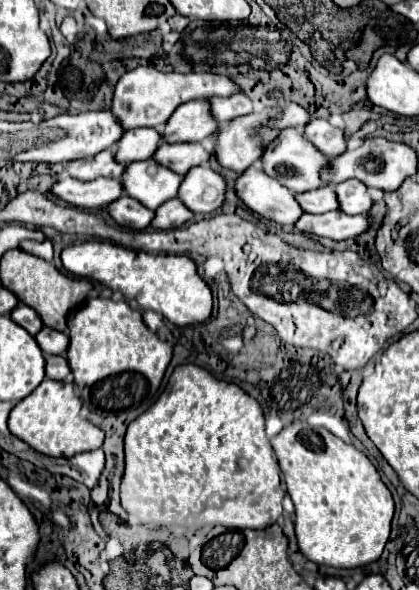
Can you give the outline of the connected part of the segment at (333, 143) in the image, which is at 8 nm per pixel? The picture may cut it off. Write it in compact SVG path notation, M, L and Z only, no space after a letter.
M312 119L306 127L304 135L308 135L308 141L312 141L326 157L338 157L346 151L346 135L342 129L332 127L324 119Z

